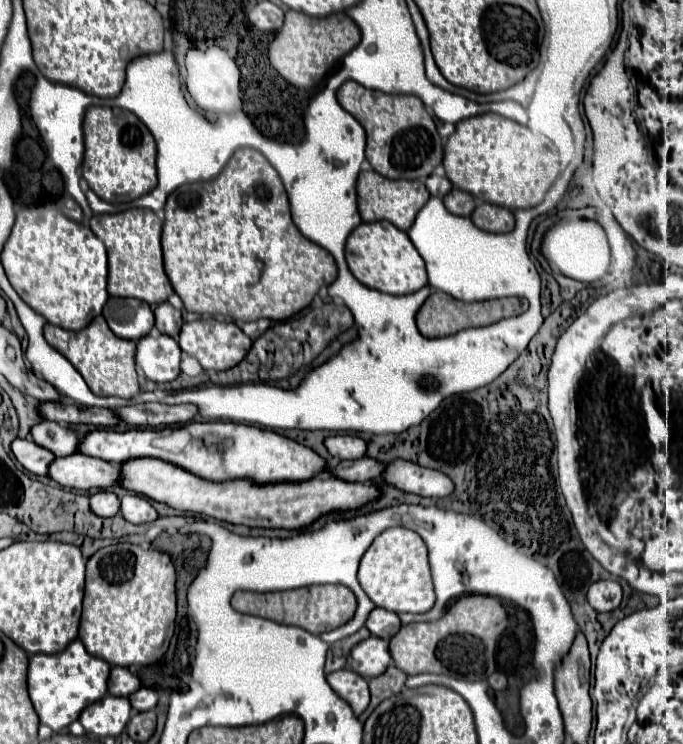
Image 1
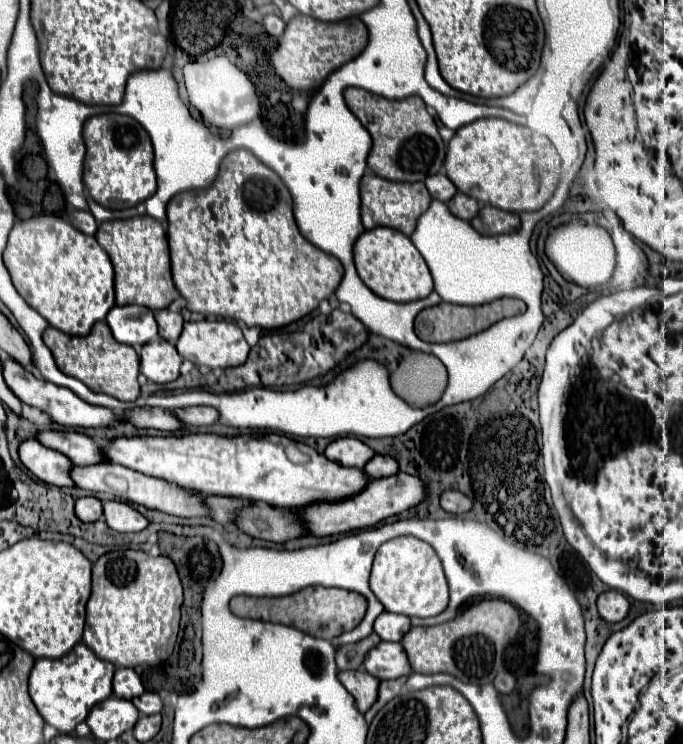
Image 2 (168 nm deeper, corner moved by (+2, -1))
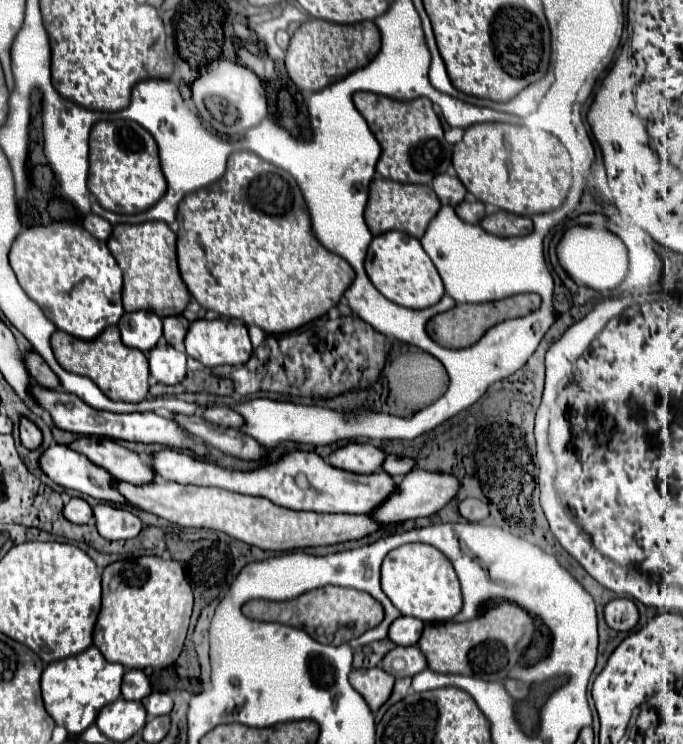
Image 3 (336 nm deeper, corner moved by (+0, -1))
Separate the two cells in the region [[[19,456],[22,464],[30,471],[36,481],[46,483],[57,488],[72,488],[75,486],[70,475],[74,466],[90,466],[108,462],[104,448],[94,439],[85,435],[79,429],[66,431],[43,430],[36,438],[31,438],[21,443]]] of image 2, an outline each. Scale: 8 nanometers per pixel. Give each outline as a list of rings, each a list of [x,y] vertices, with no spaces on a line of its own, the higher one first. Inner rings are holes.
[[[79,429],[66,431],[43,430],[36,436],[42,445],[68,456],[73,466],[90,466],[108,462],[104,448]]]
[[[31,438],[21,443],[18,453],[22,464],[33,474],[36,481],[57,488],[75,486],[70,475],[73,463],[60,451],[46,447],[38,439]]]

